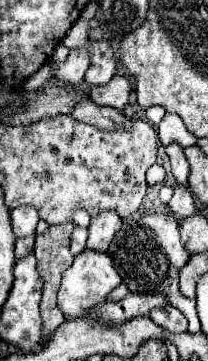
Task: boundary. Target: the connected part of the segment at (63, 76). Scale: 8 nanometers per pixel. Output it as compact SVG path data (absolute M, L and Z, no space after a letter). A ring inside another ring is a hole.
M87 45L81 49L71 49L65 63L61 63L61 65L53 63L55 77L65 85L77 85L83 81L89 63L91 63L91 55L89 55Z

